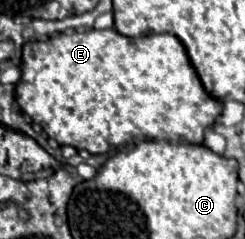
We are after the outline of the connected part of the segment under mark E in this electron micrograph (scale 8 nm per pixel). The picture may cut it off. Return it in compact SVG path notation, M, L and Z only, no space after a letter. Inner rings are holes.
M116 29L58 33L48 41L24 43L20 67L22 75L16 85L16 103L20 111L58 145L70 145L92 155L110 153L120 143L134 137L164 139L170 143L202 143L204 129L220 115L220 101L204 91L184 45L178 37L168 33L138 39L124 37Z

